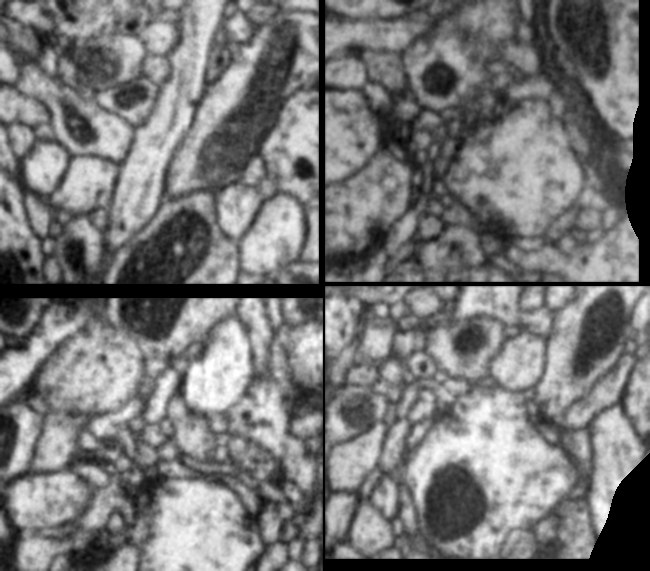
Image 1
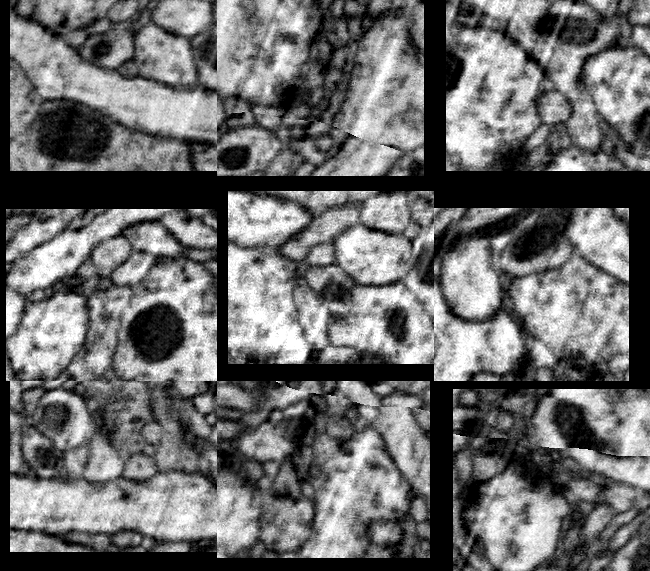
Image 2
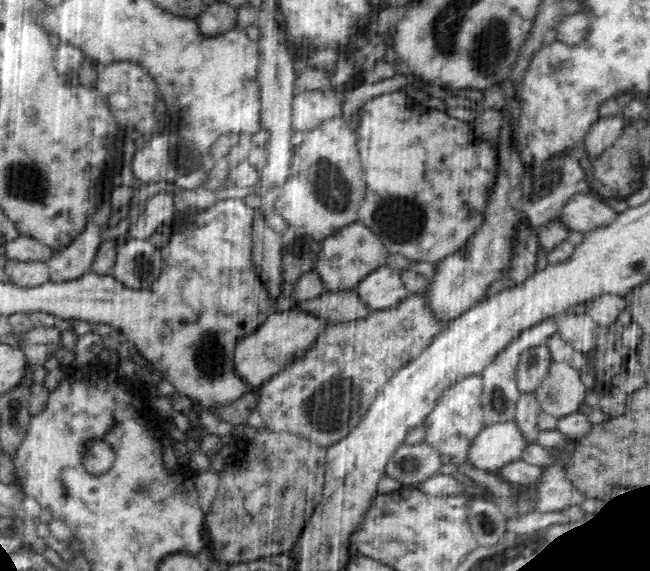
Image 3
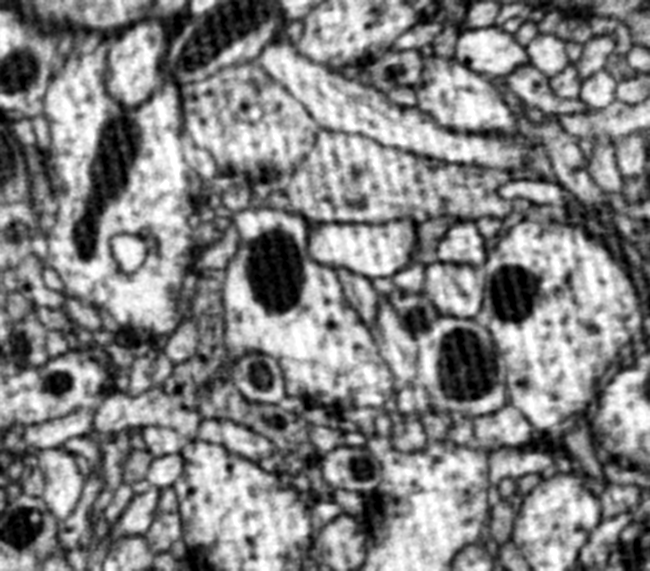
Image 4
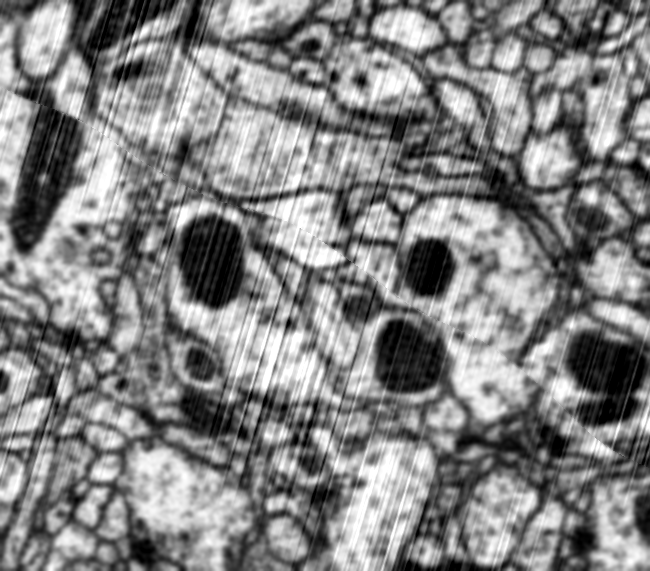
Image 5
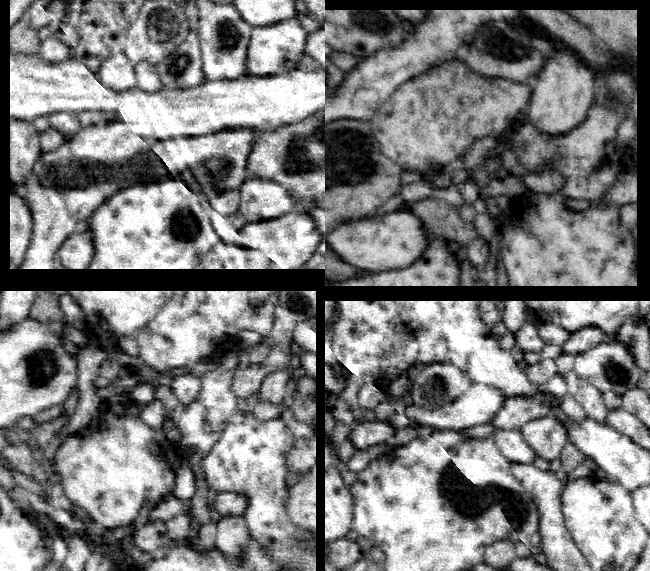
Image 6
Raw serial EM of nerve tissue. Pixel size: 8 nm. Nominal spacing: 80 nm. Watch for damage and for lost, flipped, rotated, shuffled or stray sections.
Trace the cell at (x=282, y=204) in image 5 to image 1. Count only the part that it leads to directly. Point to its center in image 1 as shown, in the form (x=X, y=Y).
(x=215, y=381)

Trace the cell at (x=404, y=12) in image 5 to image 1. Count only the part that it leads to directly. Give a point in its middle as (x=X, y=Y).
(x=43, y=169)

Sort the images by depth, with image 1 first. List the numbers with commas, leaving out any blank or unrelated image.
1, 6, 2, 3, 4, 5

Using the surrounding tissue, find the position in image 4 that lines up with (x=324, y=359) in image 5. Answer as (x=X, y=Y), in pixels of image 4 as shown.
(x=383, y=366)

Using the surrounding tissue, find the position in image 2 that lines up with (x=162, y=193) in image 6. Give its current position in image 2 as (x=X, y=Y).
(x=461, y=42)

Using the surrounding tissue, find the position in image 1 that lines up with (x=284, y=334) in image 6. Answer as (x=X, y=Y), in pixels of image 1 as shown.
(x=360, y=293)

